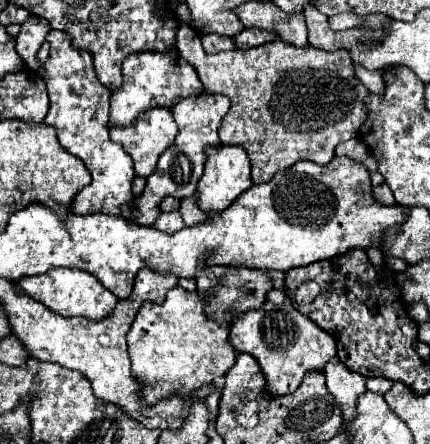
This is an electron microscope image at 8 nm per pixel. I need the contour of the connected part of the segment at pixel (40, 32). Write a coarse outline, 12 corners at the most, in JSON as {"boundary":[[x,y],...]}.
{"boundary":[[30,16],[20,26],[16,50],[30,70],[42,66],[38,50],[50,24]]}

